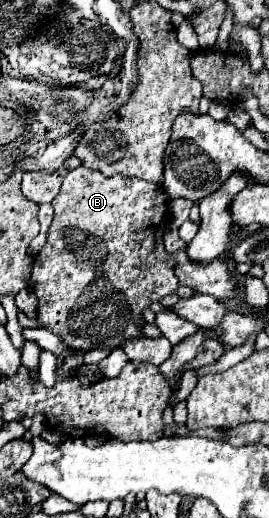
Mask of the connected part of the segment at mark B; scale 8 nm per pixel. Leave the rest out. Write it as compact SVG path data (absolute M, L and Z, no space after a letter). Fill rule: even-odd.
M76 167L72 171L68 171L68 175L62 181L60 193L54 197L52 207L54 207L54 221L48 229L48 237L46 237L46 245L40 249L40 255L34 259L32 265L32 279L30 279L30 289L34 289L36 297L38 297L38 321L42 329L48 329L52 333L56 333L62 343L68 349L76 349L76 351L92 351L92 349L116 349L122 347L124 341L134 339L134 337L142 337L142 327L146 325L144 321L144 311L150 309L152 303L158 303L162 297L168 295L176 295L178 289L178 277L174 275L172 265L168 265L166 259L166 251L164 251L164 243L162 243L162 227L168 225L170 215L168 215L168 197L164 197L164 193L160 193L160 185L158 183L146 183L142 179L124 179L124 177L104 177L100 171L94 169L84 169L84 167ZM140 243L156 243L152 245L150 251L146 251L146 255L142 255L140 251Z

